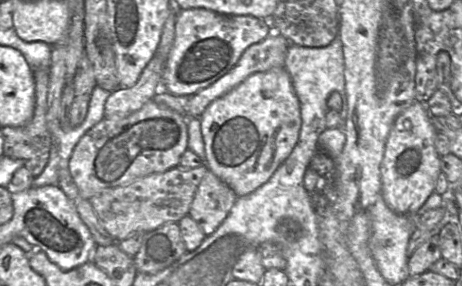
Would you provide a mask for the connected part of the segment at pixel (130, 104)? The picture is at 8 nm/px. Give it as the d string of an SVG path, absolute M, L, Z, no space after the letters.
M155 55L137 83L111 92L105 104L105 117L124 117L139 110L162 88L164 62Z

